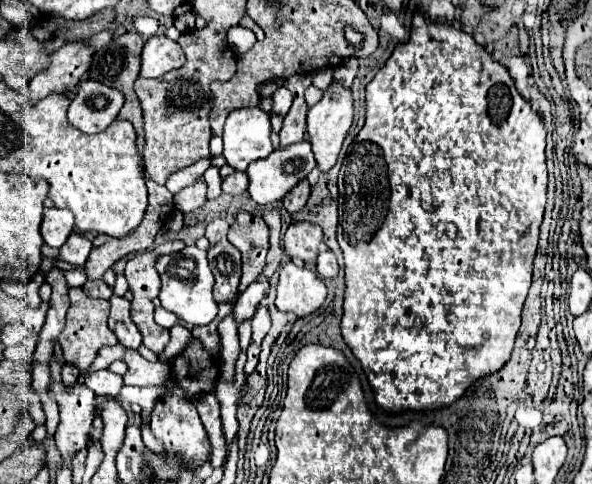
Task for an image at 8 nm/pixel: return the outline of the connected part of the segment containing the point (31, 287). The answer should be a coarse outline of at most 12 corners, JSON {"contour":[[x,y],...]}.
{"contour":[[38,274],[26,284],[26,302],[36,306],[42,302],[38,288],[44,282],[44,274]]}

